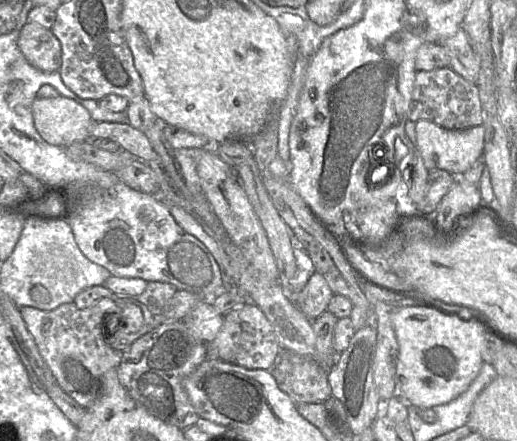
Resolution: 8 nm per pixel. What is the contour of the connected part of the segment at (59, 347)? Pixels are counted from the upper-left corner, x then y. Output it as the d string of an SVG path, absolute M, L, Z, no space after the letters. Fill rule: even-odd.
M103 298L84 309L71 302L50 311L29 306L19 307L19 310L59 386L83 408L91 406L100 397L106 372L117 368L122 360L122 351L111 348L102 338L103 318L110 314L111 320L126 333L138 331L143 324L143 314L137 305L111 298Z

